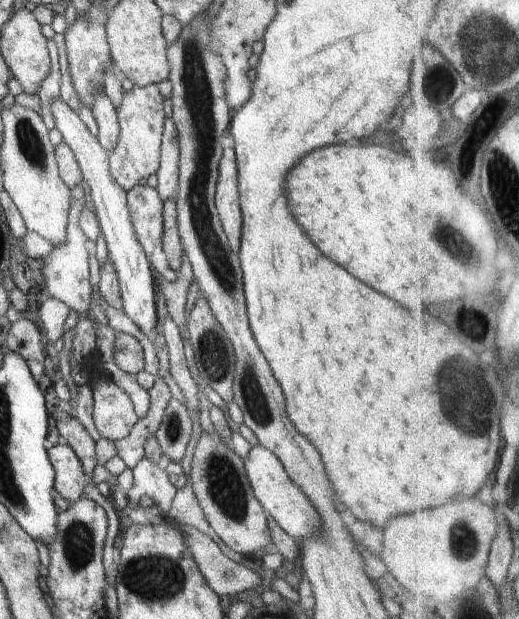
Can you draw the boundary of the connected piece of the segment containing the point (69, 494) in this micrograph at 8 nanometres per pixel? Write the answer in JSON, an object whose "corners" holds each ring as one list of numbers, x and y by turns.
{"corners":[[55,445,47,450,54,468,54,488,67,500,74,503,84,496,84,488,89,484,81,461,69,445]]}

